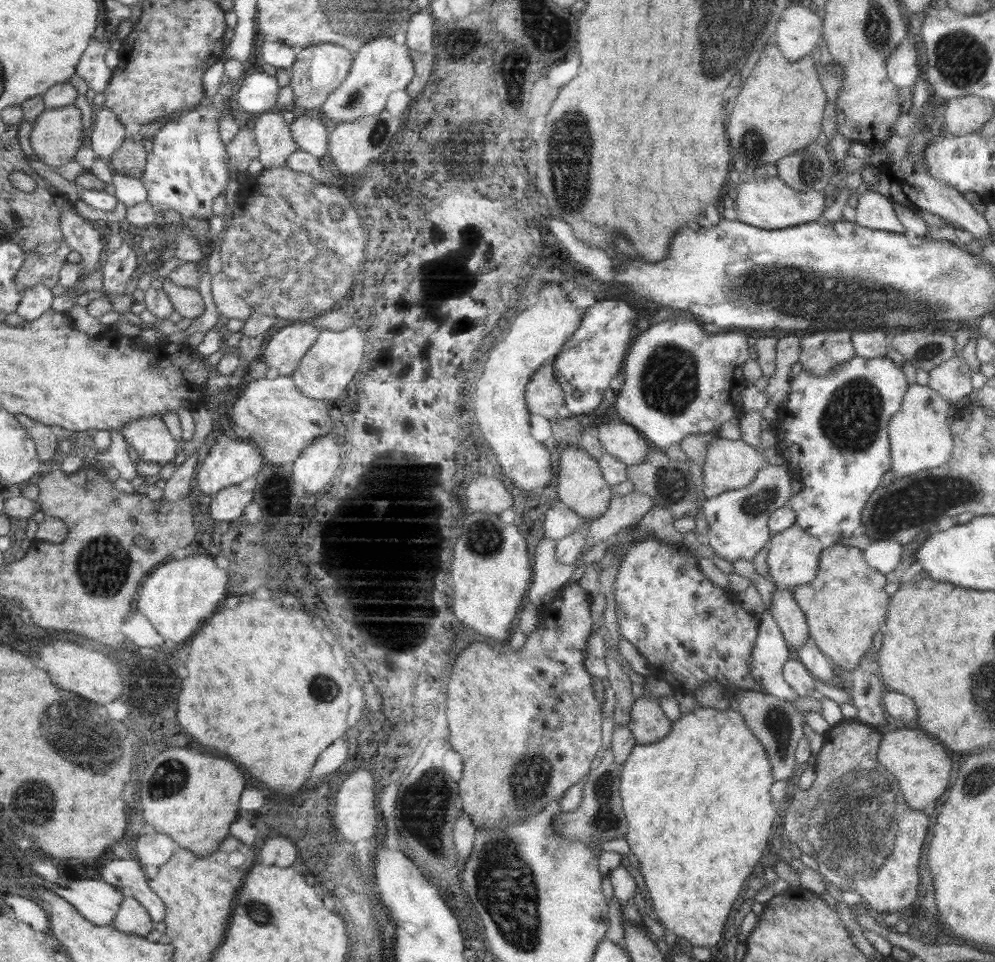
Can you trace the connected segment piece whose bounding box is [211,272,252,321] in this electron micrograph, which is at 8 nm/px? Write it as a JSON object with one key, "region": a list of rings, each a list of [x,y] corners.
{"region":[[[223,272],[212,276],[211,292],[220,316],[245,321],[251,315],[251,308],[233,291],[231,281]]]}

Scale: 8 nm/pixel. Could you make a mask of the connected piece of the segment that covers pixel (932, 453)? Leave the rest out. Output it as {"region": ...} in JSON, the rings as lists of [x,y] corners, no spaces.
{"region":[[[914,383],[907,388],[900,410],[890,417],[887,431],[892,455],[891,468],[896,478],[933,469],[948,462],[953,451],[953,434],[948,415],[949,401],[928,385]]]}

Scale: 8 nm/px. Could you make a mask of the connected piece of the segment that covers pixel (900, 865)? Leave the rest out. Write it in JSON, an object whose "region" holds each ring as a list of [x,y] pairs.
{"region":[[[845,719],[840,724],[830,727],[829,731],[823,735],[825,739],[822,750],[815,756],[816,779],[810,788],[807,790],[800,789],[799,792],[790,797],[789,806],[781,812],[784,821],[784,835],[787,837],[788,842],[795,842],[796,846],[806,856],[815,857],[819,862],[819,868],[816,868],[816,872],[820,872],[820,876],[824,876],[824,880],[828,881],[828,884],[834,884],[842,891],[856,890],[862,896],[863,904],[876,915],[884,912],[898,913],[910,906],[918,896],[918,884],[920,884],[918,860],[920,860],[920,848],[922,848],[922,842],[924,842],[928,830],[928,811],[920,812],[921,810],[910,808],[905,802],[903,792],[895,776],[878,762],[878,750],[883,735],[877,728],[864,725],[856,719]]]}

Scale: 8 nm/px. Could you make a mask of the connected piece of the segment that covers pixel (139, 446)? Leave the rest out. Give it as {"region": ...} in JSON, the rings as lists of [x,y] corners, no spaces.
{"region":[[[156,415],[128,421],[119,428],[127,443],[136,450],[141,461],[159,464],[166,472],[180,450],[164,421]]]}

